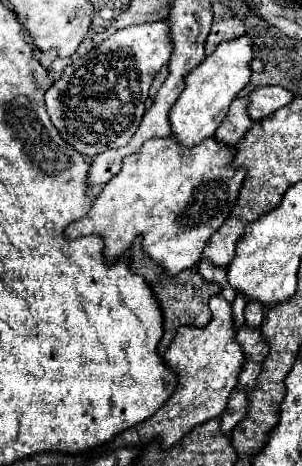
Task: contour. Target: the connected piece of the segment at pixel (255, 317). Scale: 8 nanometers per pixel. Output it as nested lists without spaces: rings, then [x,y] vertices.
[[[248,303],[246,311],[244,311],[244,317],[246,317],[246,325],[248,327],[260,327],[260,323],[264,319],[262,305],[260,303]]]

